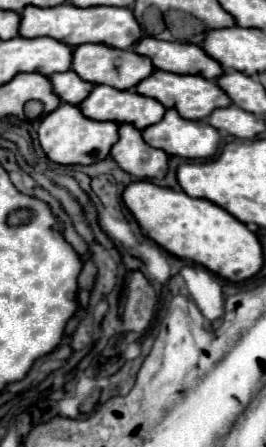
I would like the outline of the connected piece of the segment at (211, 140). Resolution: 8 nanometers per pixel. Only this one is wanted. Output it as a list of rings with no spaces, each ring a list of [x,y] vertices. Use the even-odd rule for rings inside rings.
[[[174,108],[166,110],[162,122],[142,130],[144,140],[172,156],[212,158],[218,150],[220,134],[206,120],[186,120]]]

